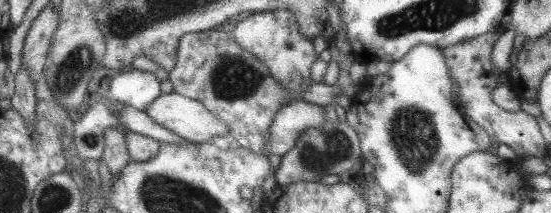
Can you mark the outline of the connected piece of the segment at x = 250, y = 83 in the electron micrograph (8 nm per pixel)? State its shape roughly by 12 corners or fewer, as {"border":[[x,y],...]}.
{"border":[[220,27],[183,34],[168,78],[265,154],[271,119],[335,83],[290,95]]}

